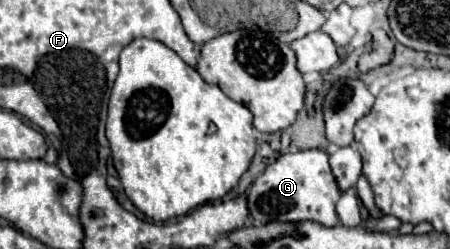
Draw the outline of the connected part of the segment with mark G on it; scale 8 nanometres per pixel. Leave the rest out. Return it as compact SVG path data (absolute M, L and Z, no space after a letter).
M302 150L294 154L282 154L248 188L248 210L256 224L264 222L304 222L312 220L322 226L338 226L336 200L342 190L330 170L328 154L322 150Z

